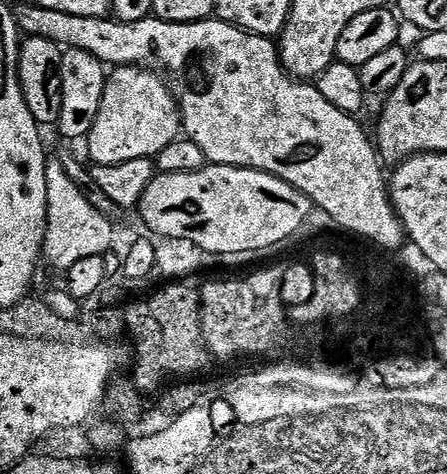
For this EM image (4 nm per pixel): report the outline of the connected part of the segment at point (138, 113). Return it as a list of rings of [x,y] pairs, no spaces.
[[[125,65],[116,68],[114,72],[107,78],[107,89],[103,92],[103,102],[101,103],[101,111],[97,115],[97,119],[93,123],[90,133],[85,138],[85,144],[87,144],[87,153],[92,157],[91,161],[96,165],[117,165],[121,163],[128,163],[133,159],[155,159],[159,153],[165,151],[170,144],[173,144],[175,140],[180,136],[181,133],[181,109],[177,104],[177,97],[167,90],[167,85],[158,77],[155,73],[150,73],[150,68],[147,67],[136,67],[133,65]]]

